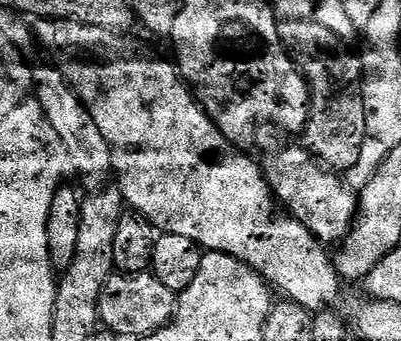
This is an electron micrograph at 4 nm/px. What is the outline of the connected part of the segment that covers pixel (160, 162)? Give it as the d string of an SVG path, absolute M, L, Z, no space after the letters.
M43 18L34 25L33 35L40 45L55 52L54 59L61 65L67 83L74 88L89 114L93 114L93 122L97 122L101 134L105 134L105 142L111 147L113 176L116 181L119 179L117 187L130 211L148 220L156 233L180 235L191 239L200 249L224 252L245 262L268 285L279 287L288 301L311 314L322 311L325 306L338 305L344 285L335 269L332 253L304 224L277 206L264 169L260 165L258 168L245 153L239 152L243 150L219 133L174 63L142 56L122 35L80 24L78 20Z

